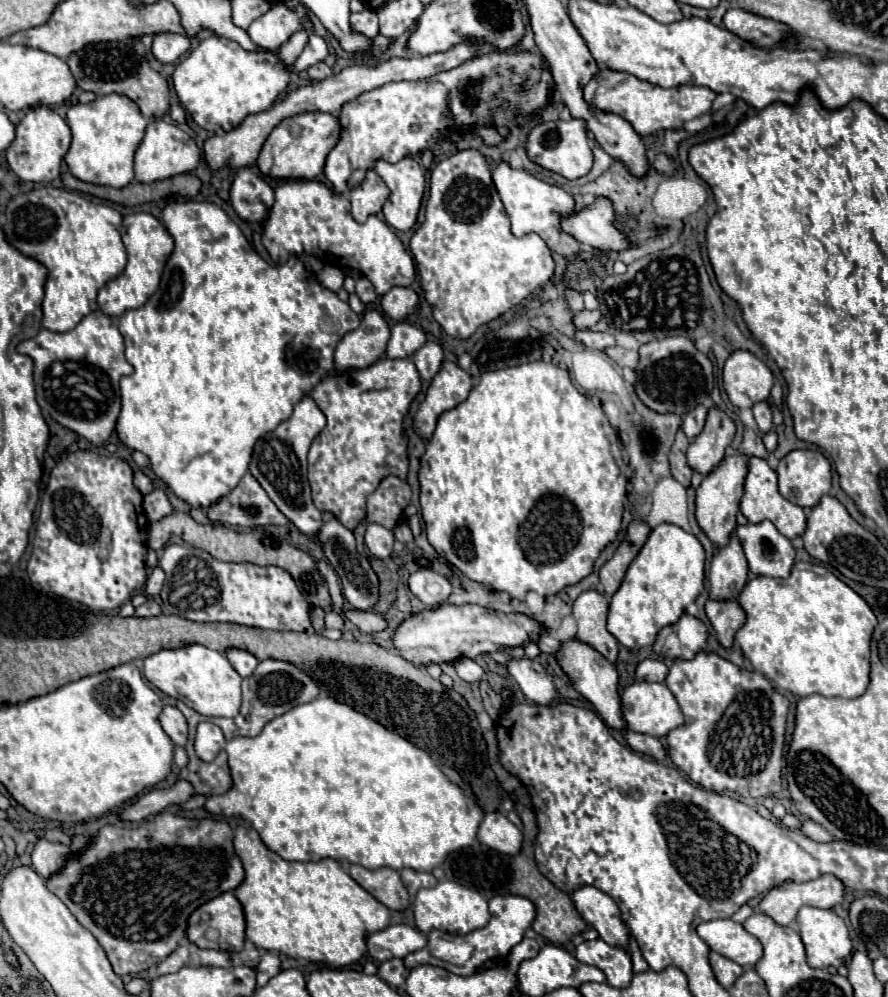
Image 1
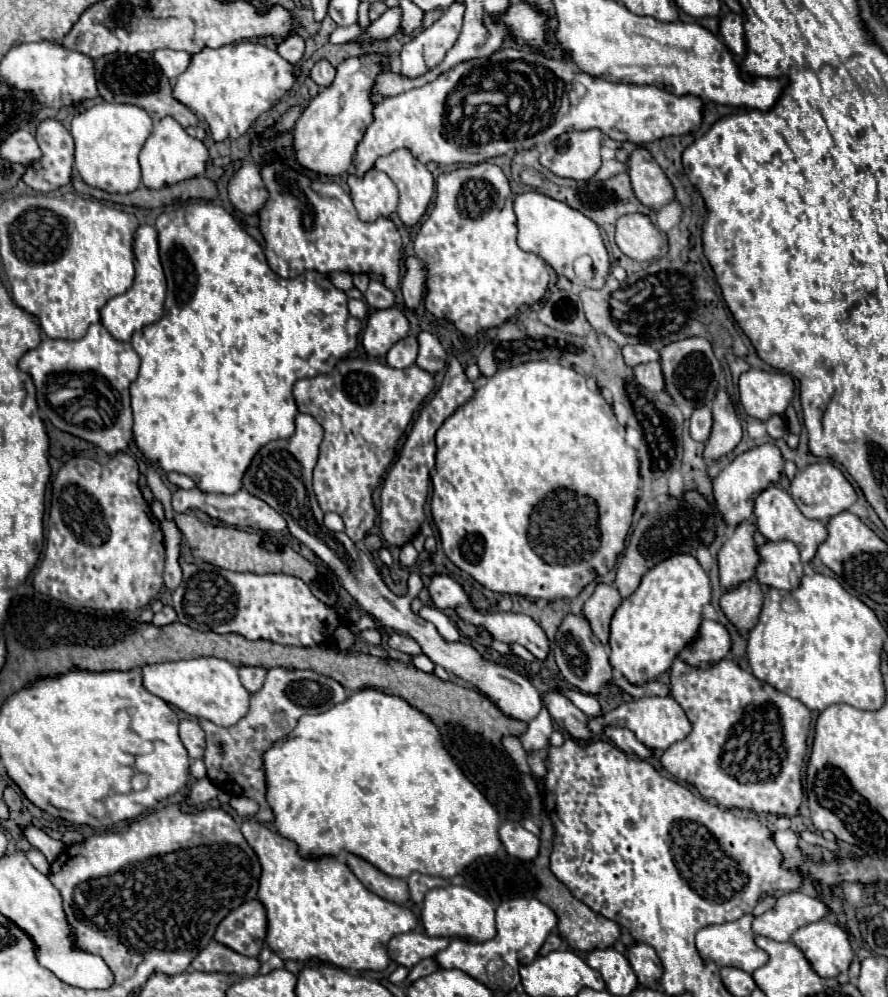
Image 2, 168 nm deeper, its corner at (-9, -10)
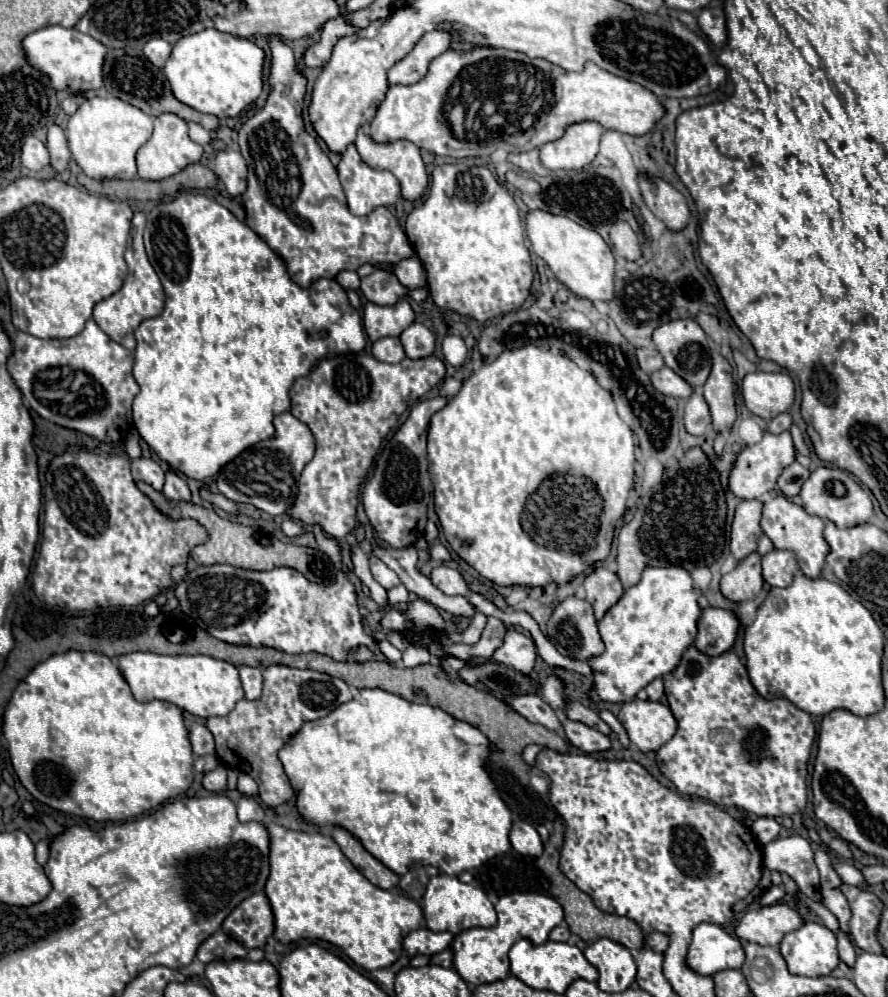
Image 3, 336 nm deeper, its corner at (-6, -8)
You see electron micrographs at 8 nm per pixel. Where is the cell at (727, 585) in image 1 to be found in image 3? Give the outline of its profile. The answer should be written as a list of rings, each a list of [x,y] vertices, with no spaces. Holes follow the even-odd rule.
[[[744,499],[738,503],[732,521],[732,539],[730,539],[730,551],[736,559],[742,559],[756,551],[758,531],[762,531],[760,515],[762,515],[762,503],[758,499]]]

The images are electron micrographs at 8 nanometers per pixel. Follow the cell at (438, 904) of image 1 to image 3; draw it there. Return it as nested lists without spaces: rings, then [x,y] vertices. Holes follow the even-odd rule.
[[[444,873],[430,879],[428,889],[422,897],[422,907],[424,907],[426,925],[428,929],[434,929],[434,931],[450,931],[458,935],[474,927],[494,927],[496,925],[496,911],[488,895],[478,887],[458,881],[458,877],[444,875]]]

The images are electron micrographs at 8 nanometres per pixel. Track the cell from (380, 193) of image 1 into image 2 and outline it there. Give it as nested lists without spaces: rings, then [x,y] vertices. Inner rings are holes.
[[[369,169],[361,179],[349,175],[349,189],[359,219],[365,223],[379,217],[389,217],[397,209],[397,187],[377,169]]]

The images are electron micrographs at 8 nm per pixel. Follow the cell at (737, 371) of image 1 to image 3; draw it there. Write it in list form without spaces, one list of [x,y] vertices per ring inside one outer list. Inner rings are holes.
[[[748,373],[742,383],[742,395],[746,407],[770,421],[772,417],[788,411],[794,403],[794,381],[788,373]]]

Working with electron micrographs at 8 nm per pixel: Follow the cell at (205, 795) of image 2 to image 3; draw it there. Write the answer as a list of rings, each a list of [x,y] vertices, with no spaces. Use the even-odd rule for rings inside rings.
[[[218,765],[214,771],[206,773],[202,785],[204,785],[208,791],[214,791],[214,793],[224,791],[224,789],[226,789],[226,767],[224,767],[224,765]]]

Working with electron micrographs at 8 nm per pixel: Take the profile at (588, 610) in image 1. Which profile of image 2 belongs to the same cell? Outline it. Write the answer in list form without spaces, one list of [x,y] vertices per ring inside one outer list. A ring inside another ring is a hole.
[[[597,585],[595,593],[583,605],[583,617],[603,645],[609,645],[609,623],[619,605],[621,595],[615,585]]]

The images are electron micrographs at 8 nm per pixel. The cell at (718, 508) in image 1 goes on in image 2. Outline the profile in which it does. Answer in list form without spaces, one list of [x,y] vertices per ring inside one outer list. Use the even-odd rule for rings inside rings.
[[[771,443],[759,445],[755,449],[749,449],[741,455],[737,455],[727,467],[719,471],[719,475],[713,481],[713,497],[715,507],[719,509],[723,521],[727,525],[739,525],[753,517],[753,501],[755,497],[769,485],[775,485],[779,481],[779,473],[783,469],[783,457],[777,447]]]

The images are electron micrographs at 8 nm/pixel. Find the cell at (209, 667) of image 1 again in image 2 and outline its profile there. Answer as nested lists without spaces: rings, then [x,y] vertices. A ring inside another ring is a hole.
[[[199,657],[187,661],[155,663],[143,667],[143,685],[149,693],[161,697],[169,705],[199,717],[213,721],[221,727],[231,727],[243,719],[249,711],[249,691],[239,681],[239,669],[225,659]]]

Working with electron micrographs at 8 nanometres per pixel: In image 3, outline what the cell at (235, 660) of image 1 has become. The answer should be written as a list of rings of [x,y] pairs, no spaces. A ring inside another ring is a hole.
[[[238,667],[244,685],[246,699],[254,701],[262,695],[262,669],[260,667]]]

